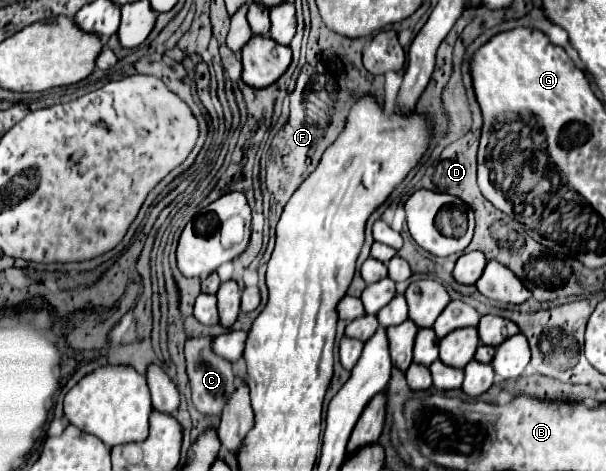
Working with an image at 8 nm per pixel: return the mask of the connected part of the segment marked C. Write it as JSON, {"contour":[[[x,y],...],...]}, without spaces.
{"contour":[[[199,335],[199,337],[189,337],[185,341],[185,359],[187,359],[187,375],[191,381],[193,405],[203,415],[221,415],[225,399],[237,387],[231,363],[213,351],[213,339],[215,339],[213,335]]]}

